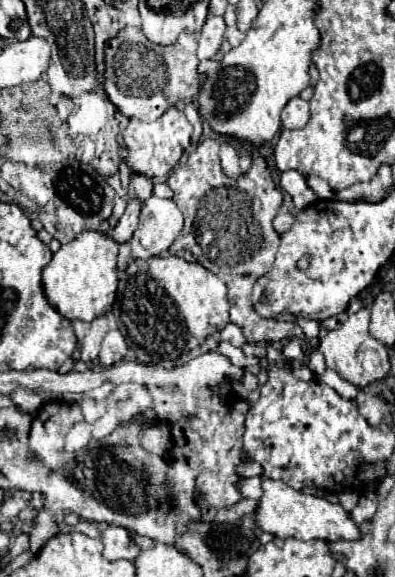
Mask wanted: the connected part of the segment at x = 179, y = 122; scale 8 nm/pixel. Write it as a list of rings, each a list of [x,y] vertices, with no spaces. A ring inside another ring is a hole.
[[[170,106],[158,120],[152,120],[152,122],[140,122],[140,120],[132,118],[128,122],[128,126],[122,130],[122,138],[128,148],[126,164],[134,172],[146,174],[150,178],[166,178],[168,172],[180,160],[182,152],[192,142],[192,124],[186,120],[186,116],[180,110]]]

